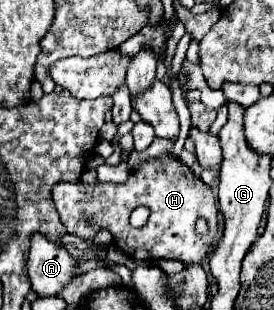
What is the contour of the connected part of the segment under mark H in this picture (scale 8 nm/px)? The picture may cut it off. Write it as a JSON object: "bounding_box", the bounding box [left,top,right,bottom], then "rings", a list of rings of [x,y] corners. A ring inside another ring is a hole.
{"bounding_box":[52,154,218,264],"rings":[[[170,154],[140,164],[124,184],[98,182],[88,186],[82,182],[60,182],[52,188],[52,198],[68,234],[90,238],[100,228],[106,228],[114,236],[114,244],[136,260],[170,258],[188,264],[186,256],[190,256],[190,264],[202,264],[214,248],[218,234],[218,210],[210,186],[206,186],[188,166]],[[136,206],[150,208],[150,218],[142,228],[134,228],[128,222]],[[198,216],[208,220],[208,236],[196,234],[194,226]]]}

